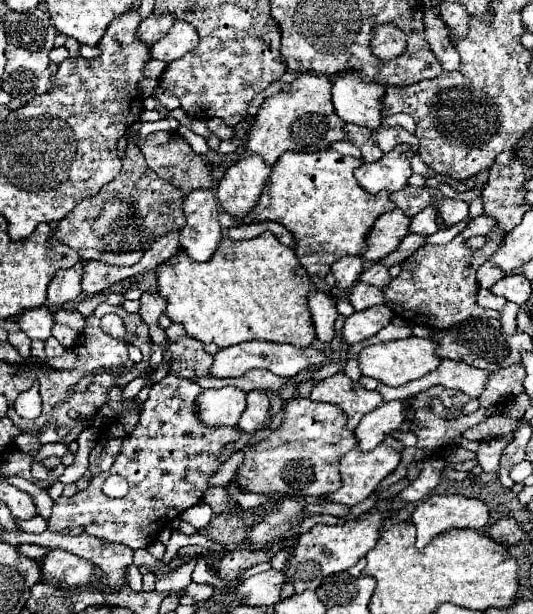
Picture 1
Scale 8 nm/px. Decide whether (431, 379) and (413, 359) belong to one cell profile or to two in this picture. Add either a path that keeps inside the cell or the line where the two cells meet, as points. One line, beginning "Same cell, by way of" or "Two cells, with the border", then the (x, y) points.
Two cells, with the border (381, 384), (390, 385), (391, 387), (409, 384), (411, 381), (424, 377), (427, 373), (437, 369), (441, 364), (441, 358)

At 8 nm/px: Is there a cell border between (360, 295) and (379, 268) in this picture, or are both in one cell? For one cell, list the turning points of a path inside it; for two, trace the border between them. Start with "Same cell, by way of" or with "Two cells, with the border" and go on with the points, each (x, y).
Two cells, with the border (358, 282), (368, 283), (369, 285), (375, 285), (375, 287), (380, 287), (383, 290)

